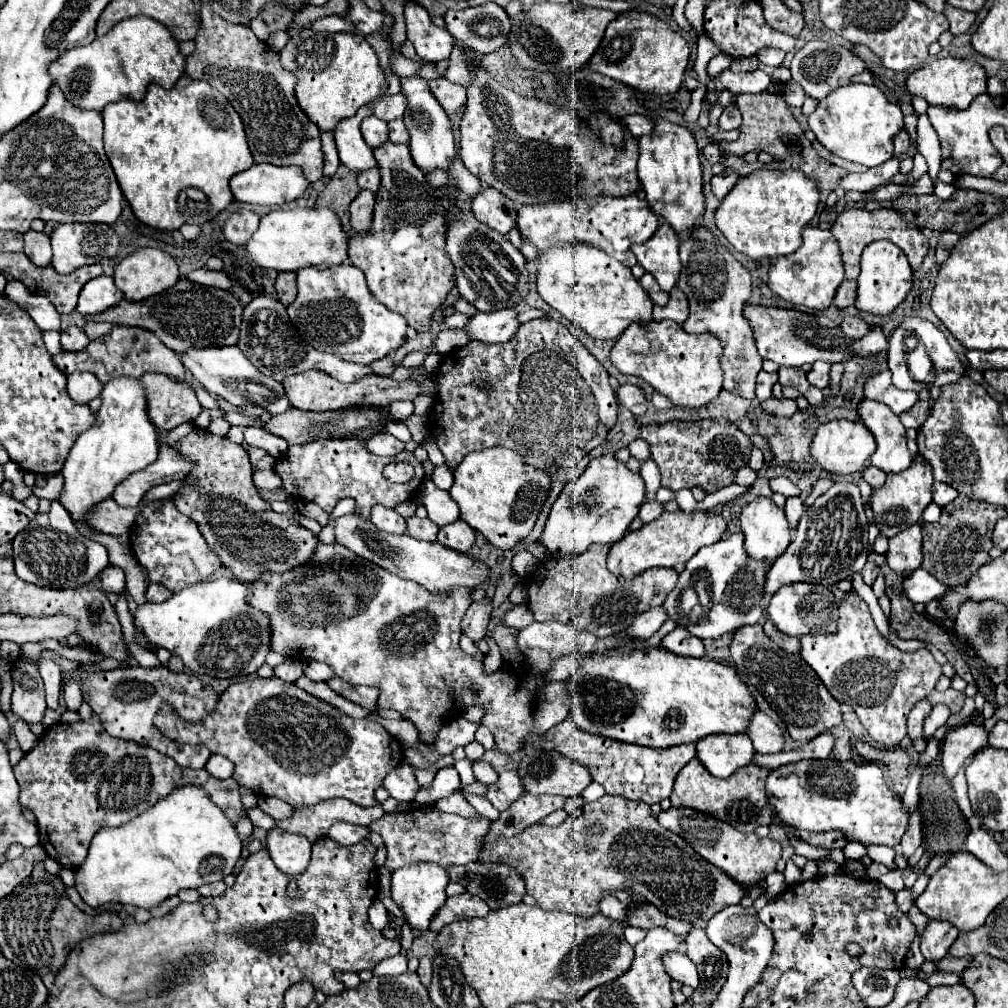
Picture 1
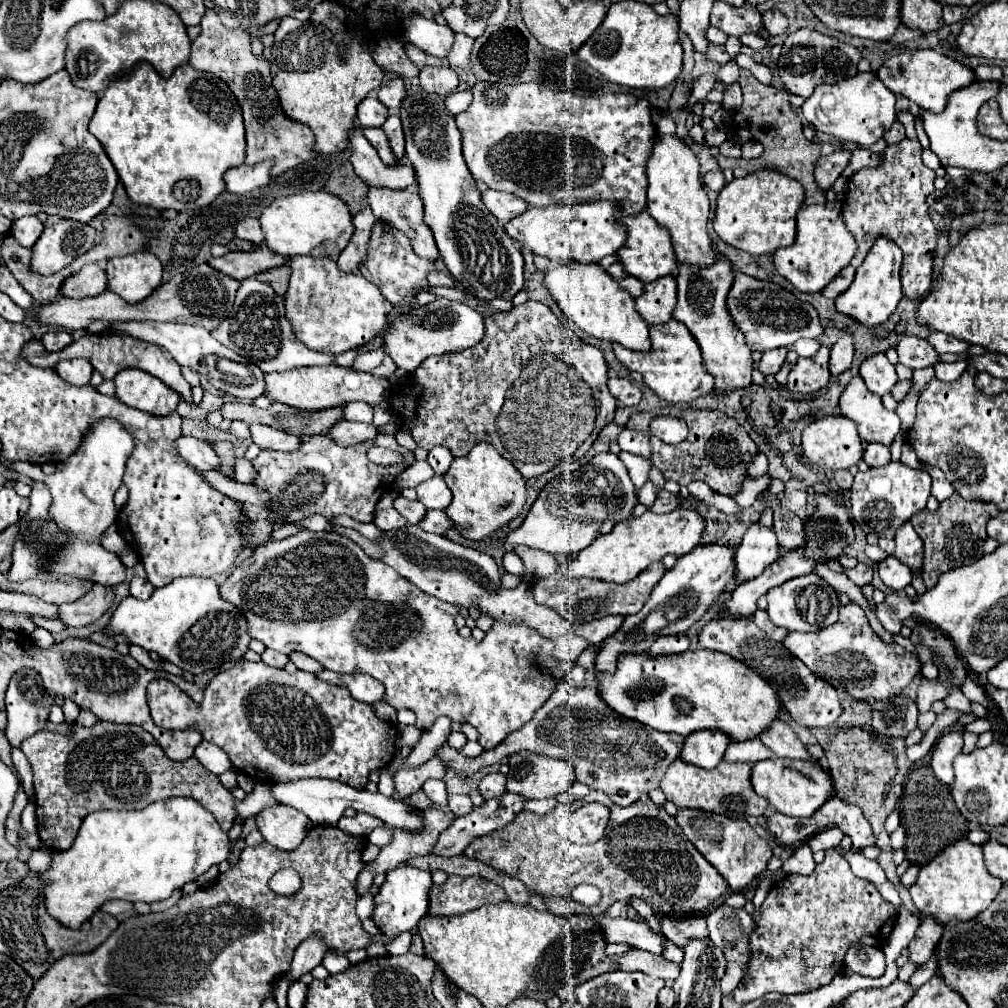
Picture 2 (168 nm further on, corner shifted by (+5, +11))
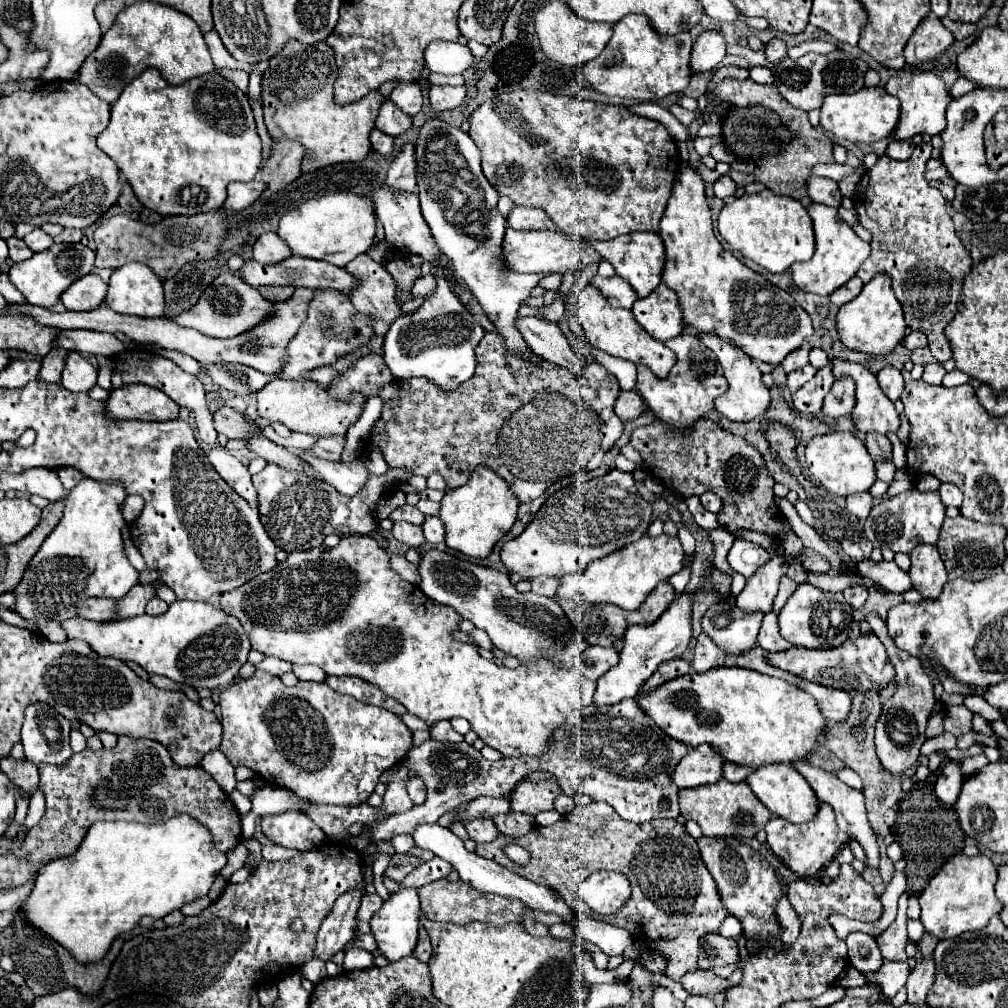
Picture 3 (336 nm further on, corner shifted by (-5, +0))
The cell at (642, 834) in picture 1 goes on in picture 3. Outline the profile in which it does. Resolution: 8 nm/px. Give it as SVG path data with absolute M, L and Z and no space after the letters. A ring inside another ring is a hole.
M590 803L576 806L554 825L534 827L520 839L500 835L490 843L478 843L476 855L492 859L532 883L550 887L572 909L584 915L590 911L588 907L582 907L584 901L576 895L580 883L602 869L624 873L632 883L632 899L620 913L602 917L602 921L628 929L636 941L658 951L666 959L664 975L674 981L680 981L682 975L698 969L700 939L708 933L718 933L728 915L716 883L700 857L696 839L688 835L686 827L676 819L636 825L620 819L608 803ZM510 843L518 843L530 853L526 865L518 865L506 857L504 847Z

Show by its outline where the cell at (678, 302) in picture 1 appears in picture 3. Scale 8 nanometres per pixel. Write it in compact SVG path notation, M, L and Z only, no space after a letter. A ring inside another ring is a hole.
M658 285L648 297L638 299L632 307L632 313L646 333L660 343L666 343L682 333L684 325L678 297L664 285Z

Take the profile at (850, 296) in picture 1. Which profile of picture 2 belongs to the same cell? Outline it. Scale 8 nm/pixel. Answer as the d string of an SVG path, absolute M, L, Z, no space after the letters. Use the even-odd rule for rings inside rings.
M846 266L846 268L822 290L824 298L836 300L840 294L844 294L844 292L848 290L848 286L852 284L852 280L854 280L854 268L852 268L852 266Z

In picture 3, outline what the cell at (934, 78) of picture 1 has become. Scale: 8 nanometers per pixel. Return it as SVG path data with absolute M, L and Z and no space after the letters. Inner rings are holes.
M900 71L886 83L886 91L900 99L900 119L896 125L896 131L890 135L890 139L898 141L910 141L916 135L940 135L946 127L946 107L952 101L950 93L944 85L944 81L934 75L932 71Z

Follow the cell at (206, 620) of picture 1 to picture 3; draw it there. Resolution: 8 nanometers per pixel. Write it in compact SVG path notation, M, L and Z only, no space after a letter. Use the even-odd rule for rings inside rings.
M176 601L168 607L164 615L150 617L150 615L138 615L132 619L120 619L120 621L110 621L110 623L98 623L98 621L88 621L82 617L68 619L62 623L68 637L76 637L86 641L98 655L102 657L116 657L120 661L132 661L140 665L146 673L150 675L164 675L168 679L186 683L190 687L226 687L232 683L232 679L238 675L238 669L246 663L248 651L250 651L250 641L242 629L242 625L226 615L222 609L204 603L204 601Z

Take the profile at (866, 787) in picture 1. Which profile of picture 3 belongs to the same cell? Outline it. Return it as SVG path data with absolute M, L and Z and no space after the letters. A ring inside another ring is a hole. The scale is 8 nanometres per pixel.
M780 763L780 765L768 765L768 767L758 767L748 775L746 783L754 791L754 795L770 809L772 815L788 819L792 823L806 823L816 815L818 809L818 799L808 787L808 781L790 765L790 763Z

